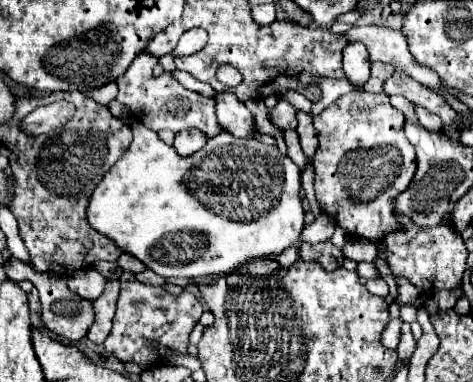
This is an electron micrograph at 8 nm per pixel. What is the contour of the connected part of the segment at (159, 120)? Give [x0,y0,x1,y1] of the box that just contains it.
[116,53,222,137]

